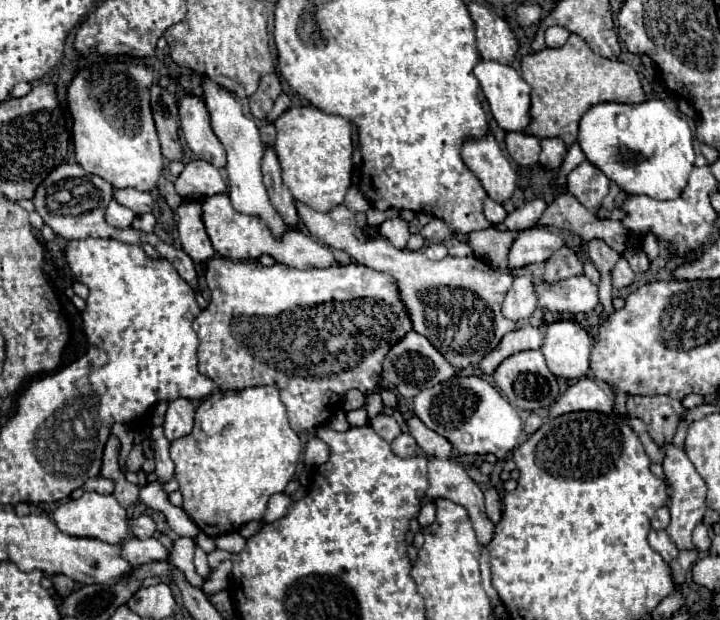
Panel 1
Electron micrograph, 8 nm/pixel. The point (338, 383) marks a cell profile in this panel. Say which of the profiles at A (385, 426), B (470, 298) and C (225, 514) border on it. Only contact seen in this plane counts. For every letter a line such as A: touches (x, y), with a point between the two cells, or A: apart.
A: apart
B: touches (395, 284)
C: touches (279, 398)

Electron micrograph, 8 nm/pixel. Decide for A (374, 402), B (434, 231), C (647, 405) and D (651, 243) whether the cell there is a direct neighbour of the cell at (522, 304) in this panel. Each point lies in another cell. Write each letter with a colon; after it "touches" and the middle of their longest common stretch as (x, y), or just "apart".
A: apart
B: apart
C: apart
D: apart

